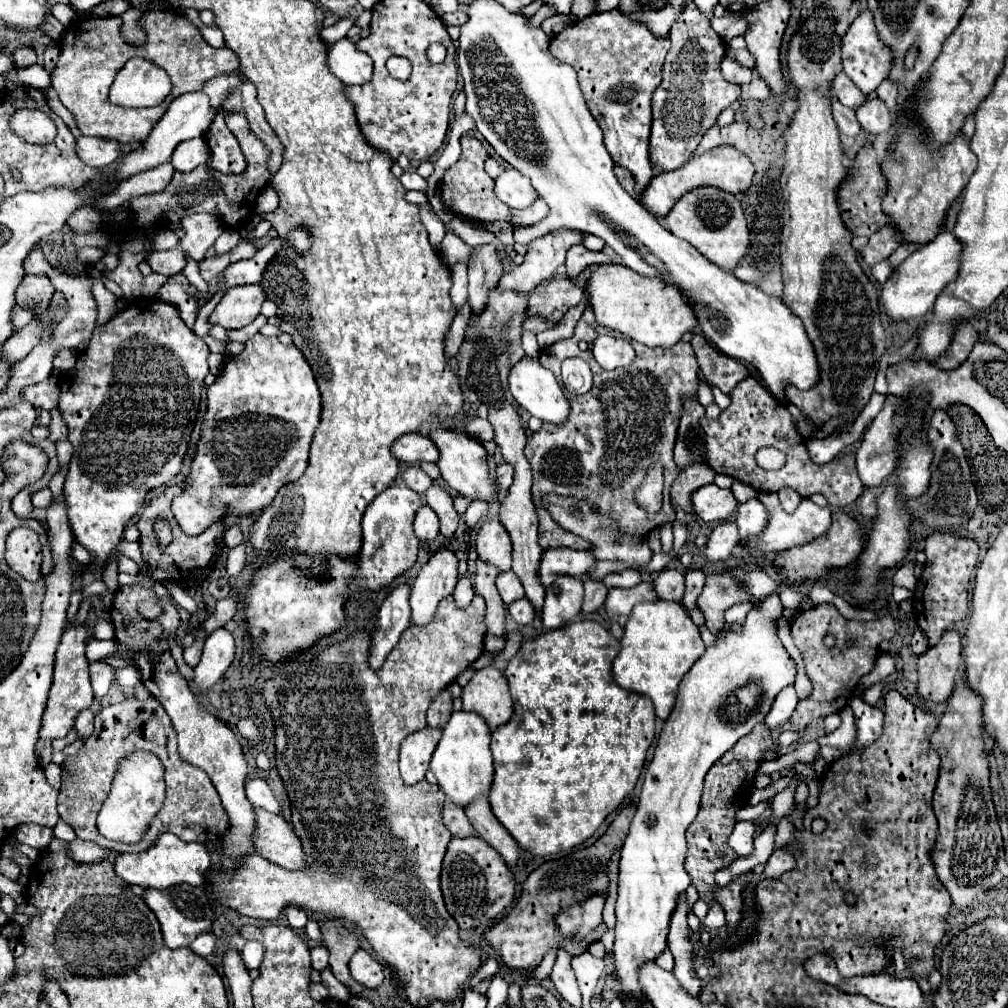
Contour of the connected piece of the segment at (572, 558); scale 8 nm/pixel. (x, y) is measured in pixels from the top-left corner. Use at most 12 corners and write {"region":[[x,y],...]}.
{"region":[[556,547],[542,553],[540,579],[586,577],[590,551]]}

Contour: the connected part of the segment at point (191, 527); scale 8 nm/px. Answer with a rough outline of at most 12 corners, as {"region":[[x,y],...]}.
{"region":[[252,337],[208,387],[184,533],[268,507],[306,469],[320,391]]}

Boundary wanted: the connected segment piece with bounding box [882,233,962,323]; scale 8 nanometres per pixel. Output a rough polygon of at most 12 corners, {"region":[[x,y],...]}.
{"region":[[940,233],[882,285],[896,323],[924,317],[958,273],[962,245]]}

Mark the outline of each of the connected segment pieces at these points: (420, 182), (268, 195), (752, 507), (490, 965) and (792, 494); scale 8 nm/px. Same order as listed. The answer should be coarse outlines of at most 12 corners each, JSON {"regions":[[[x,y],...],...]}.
{"regions":[[[404,171],[400,183],[404,189],[426,191],[426,179],[416,171]],[[268,185],[256,199],[256,213],[278,209],[278,193]],[[758,499],[738,505],[740,541],[760,533],[768,513]],[[488,959],[470,980],[471,986],[499,972],[496,959]],[[790,487],[780,489],[782,509],[792,513],[802,497]]]}

